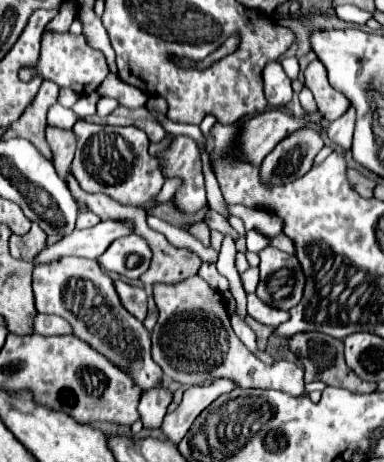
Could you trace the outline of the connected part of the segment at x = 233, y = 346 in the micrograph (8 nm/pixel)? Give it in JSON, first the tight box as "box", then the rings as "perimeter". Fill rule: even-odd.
{"box":[152,277,304,395],"perimeter":[[[190,277],[180,283],[158,283],[152,287],[152,295],[156,307],[160,311],[158,323],[152,331],[152,359],[162,367],[168,379],[178,381],[182,385],[200,385],[218,377],[226,377],[236,381],[240,387],[258,387],[258,389],[276,389],[288,395],[302,395],[304,393],[304,369],[290,361],[278,361],[276,365],[262,363],[234,333],[230,325],[230,315],[226,303],[218,291],[214,291],[204,279]]]}

